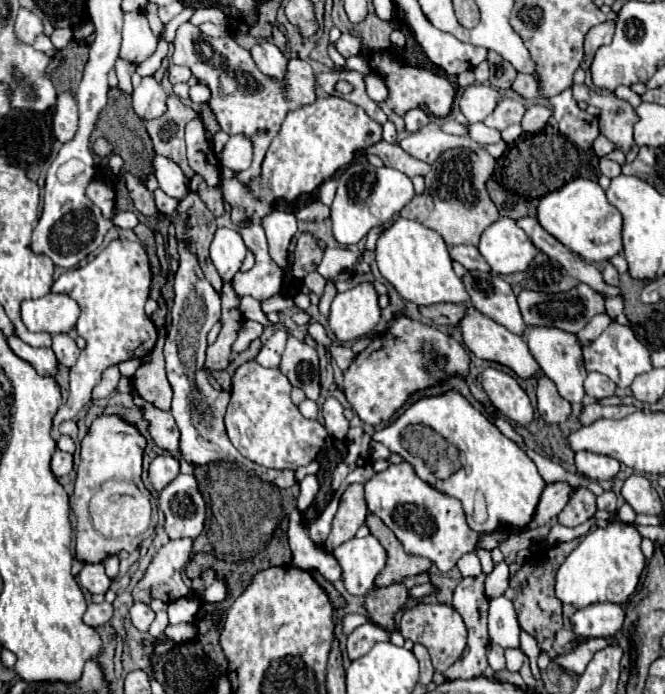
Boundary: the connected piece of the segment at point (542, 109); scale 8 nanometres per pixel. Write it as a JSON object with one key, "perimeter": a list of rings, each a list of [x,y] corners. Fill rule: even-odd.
{"perimeter":[[[532,105],[522,117],[522,129],[526,133],[536,133],[548,123],[550,117],[552,117],[552,109],[550,107],[546,107],[546,105]]]}

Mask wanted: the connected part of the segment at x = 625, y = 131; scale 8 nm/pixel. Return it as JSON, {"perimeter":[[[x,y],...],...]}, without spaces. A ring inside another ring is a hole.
{"perimeter":[[[573,85],[572,92],[576,101],[584,101],[600,109],[598,121],[602,135],[606,135],[612,143],[622,147],[624,153],[634,145],[632,131],[634,131],[634,123],[638,121],[638,115],[630,107],[630,103],[618,99],[614,93],[600,95],[586,85]]]}

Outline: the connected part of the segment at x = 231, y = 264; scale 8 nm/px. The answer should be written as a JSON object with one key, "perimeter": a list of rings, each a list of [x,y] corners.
{"perimeter":[[[222,227],[216,231],[214,241],[210,245],[210,259],[224,281],[232,281],[232,277],[238,273],[246,251],[248,249],[236,229]]]}

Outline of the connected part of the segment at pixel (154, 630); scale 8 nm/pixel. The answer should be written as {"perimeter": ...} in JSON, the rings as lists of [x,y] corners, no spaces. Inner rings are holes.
{"perimeter":[[[158,611],[158,613],[156,613],[156,619],[152,621],[152,625],[150,625],[150,629],[148,629],[148,633],[150,633],[152,637],[158,637],[166,627],[168,627],[166,611]]]}

